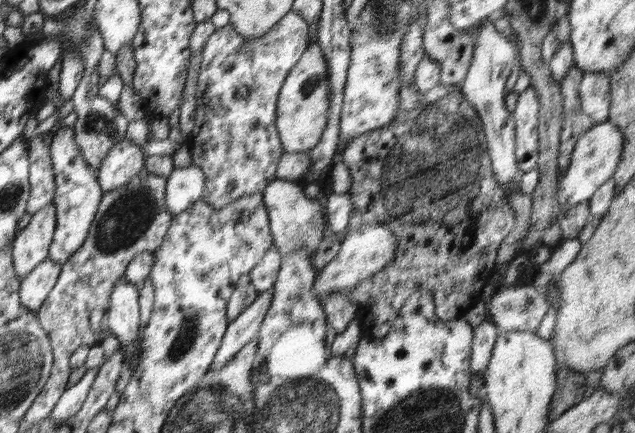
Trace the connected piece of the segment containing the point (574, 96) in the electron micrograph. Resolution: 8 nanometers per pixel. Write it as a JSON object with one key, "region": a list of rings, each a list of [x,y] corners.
{"region":[[[570,65],[570,68],[566,72],[562,84],[559,84],[563,96],[563,129],[560,133],[557,158],[560,173],[568,168],[571,152],[574,150],[580,135],[596,124],[582,110],[579,100],[578,87],[580,87],[584,72],[575,65]]]}

